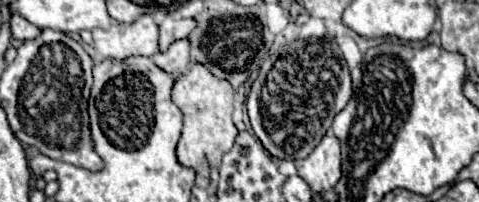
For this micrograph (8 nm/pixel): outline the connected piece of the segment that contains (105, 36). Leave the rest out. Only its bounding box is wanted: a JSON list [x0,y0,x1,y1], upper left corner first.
[93,16,159,60]

